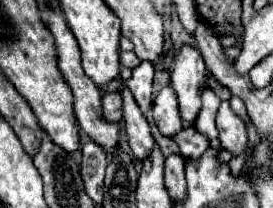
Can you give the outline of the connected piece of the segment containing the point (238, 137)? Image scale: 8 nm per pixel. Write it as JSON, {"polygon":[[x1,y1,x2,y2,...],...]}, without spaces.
{"polygon":[[223,102,217,110,217,130,219,130,219,140,225,150,231,150,233,156,245,154,247,158,251,152,245,150,247,144,247,130,243,120,231,110,229,102]]}

